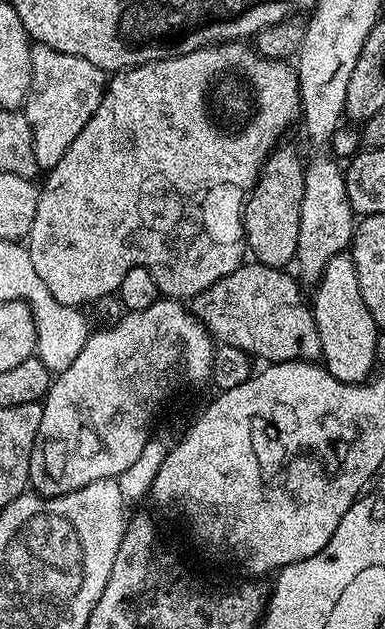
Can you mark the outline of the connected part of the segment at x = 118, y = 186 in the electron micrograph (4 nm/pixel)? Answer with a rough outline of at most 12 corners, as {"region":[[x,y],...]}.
{"region":[[243,41],[112,74],[25,240],[61,305],[194,299],[300,115]]}

